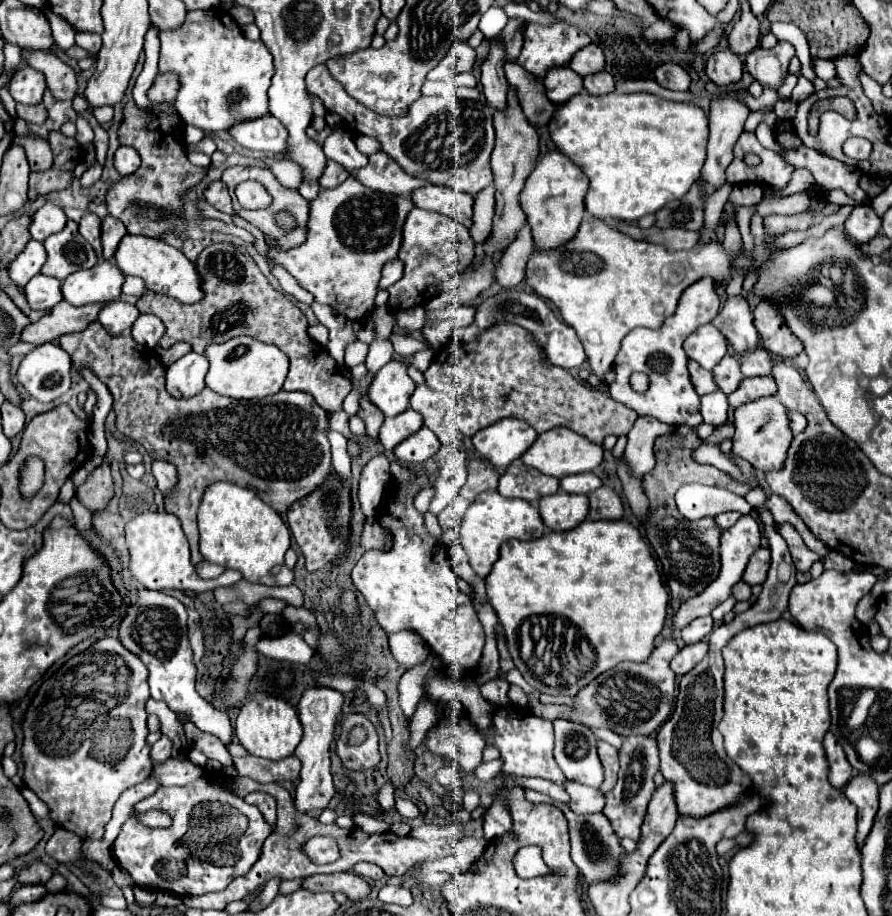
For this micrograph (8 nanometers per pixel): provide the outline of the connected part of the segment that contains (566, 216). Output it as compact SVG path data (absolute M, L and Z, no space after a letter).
M560 150L538 154L534 170L526 178L526 186L520 192L520 204L528 216L528 224L532 228L536 248L542 246L556 248L578 232L578 226L586 212L584 206L586 190L588 190L586 174L582 174L582 170L574 166L574 162L570 162Z

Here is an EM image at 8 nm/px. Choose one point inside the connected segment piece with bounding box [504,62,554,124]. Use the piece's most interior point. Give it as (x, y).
(538, 109)

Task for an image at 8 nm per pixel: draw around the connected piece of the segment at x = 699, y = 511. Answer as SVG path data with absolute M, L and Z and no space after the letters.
M684 484L676 492L676 504L680 514L688 520L716 516L728 510L738 510L742 514L752 512L752 506L742 496L706 484Z

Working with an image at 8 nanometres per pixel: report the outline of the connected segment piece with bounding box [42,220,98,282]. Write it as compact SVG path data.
M68 220L68 224L60 232L48 236L44 240L44 246L48 260L42 266L42 274L54 276L62 282L72 272L92 268L98 262L94 248L80 236L78 224L72 220Z

